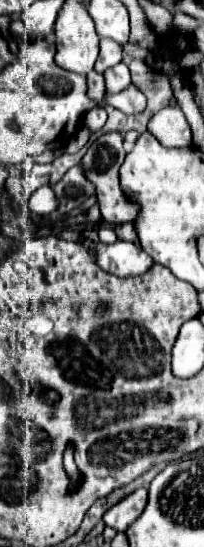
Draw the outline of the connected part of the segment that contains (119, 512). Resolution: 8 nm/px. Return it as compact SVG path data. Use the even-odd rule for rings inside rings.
M136 489L128 497L124 497L120 503L116 503L110 511L104 515L104 523L108 527L114 527L116 531L126 531L144 511L148 501L148 491L146 489Z

